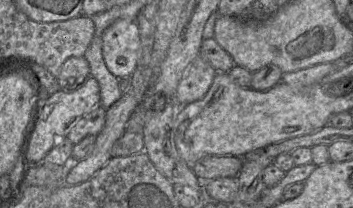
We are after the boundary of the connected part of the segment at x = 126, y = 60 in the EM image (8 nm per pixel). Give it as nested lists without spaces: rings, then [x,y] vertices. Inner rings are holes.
[[[119,19],[102,36],[102,52],[108,70],[118,78],[130,77],[136,69],[140,53],[137,23]]]

